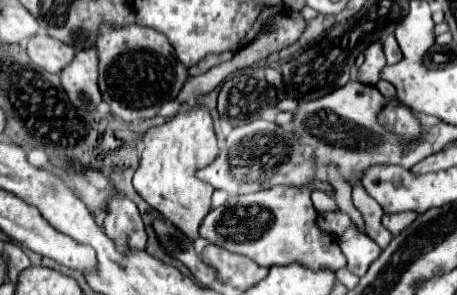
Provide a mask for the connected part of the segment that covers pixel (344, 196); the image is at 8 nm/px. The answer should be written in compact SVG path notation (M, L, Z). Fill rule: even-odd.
M328 166L328 181L336 189L335 201L340 211L346 212L352 218L352 222L360 228L360 232L364 232L364 216L354 206L351 197L352 188L340 178L336 166Z

